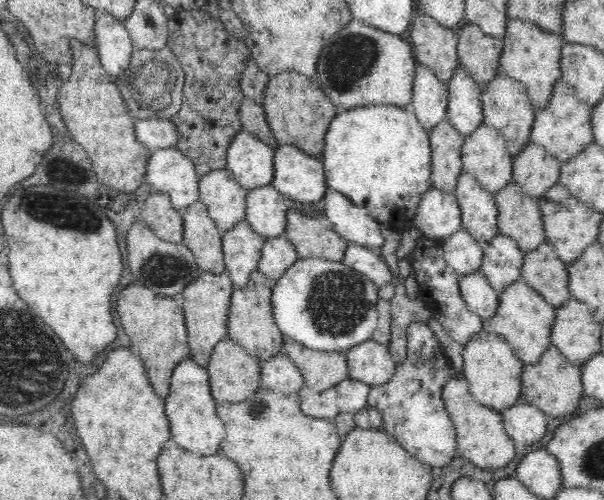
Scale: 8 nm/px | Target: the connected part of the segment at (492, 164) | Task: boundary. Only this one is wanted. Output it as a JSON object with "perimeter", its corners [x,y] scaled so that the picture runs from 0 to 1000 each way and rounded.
{"perimeter":[[[796,248],[776,272],[772,272],[765,288],[765,336],[790,360],[803,380],[820,388],[836,370],[849,366],[849,318],[851,314],[838,294],[834,272],[815,252]]]}

